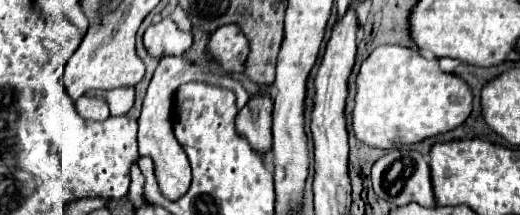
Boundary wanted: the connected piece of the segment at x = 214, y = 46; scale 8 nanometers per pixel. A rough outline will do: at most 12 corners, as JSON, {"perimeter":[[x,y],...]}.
{"perimeter":[[220,26],[208,44],[228,74],[244,72],[250,52],[240,26]]}

